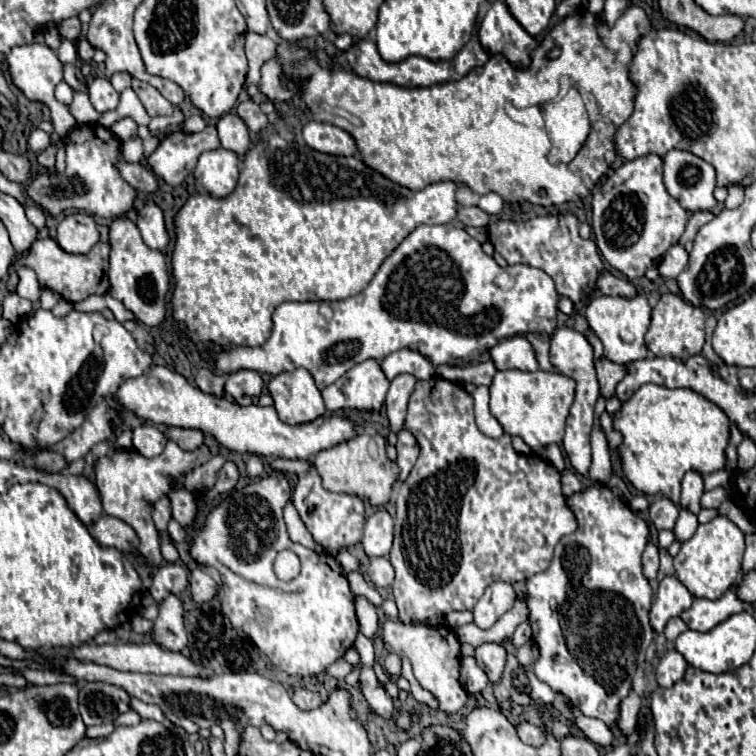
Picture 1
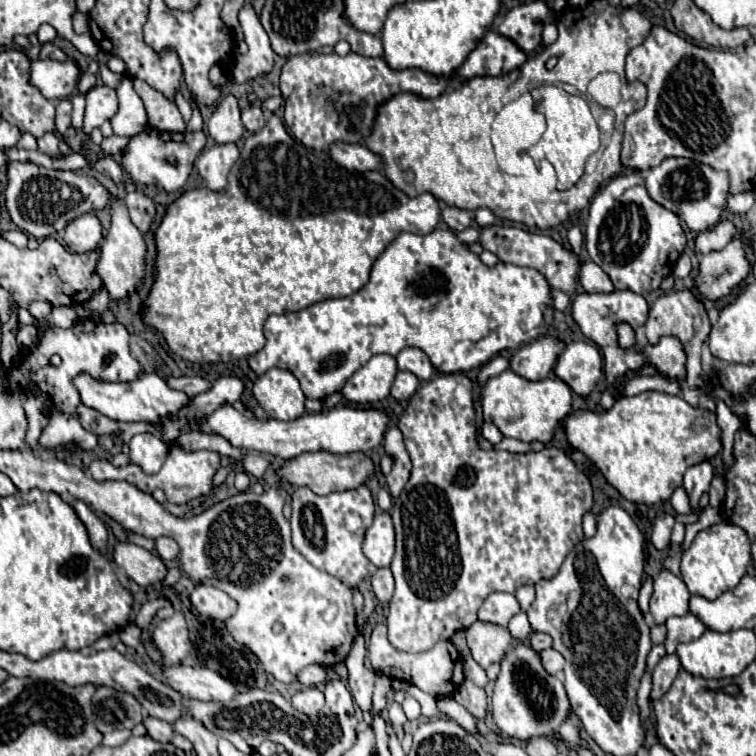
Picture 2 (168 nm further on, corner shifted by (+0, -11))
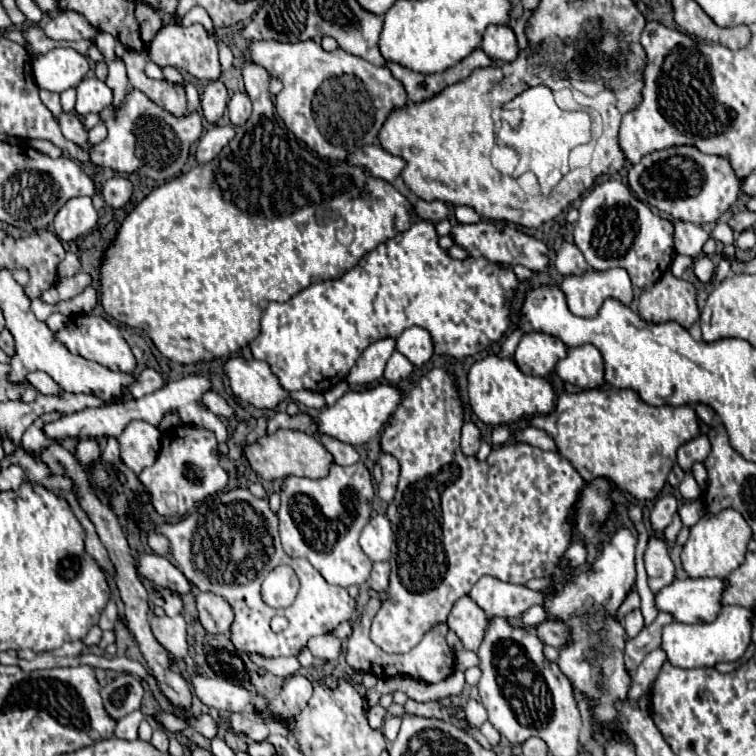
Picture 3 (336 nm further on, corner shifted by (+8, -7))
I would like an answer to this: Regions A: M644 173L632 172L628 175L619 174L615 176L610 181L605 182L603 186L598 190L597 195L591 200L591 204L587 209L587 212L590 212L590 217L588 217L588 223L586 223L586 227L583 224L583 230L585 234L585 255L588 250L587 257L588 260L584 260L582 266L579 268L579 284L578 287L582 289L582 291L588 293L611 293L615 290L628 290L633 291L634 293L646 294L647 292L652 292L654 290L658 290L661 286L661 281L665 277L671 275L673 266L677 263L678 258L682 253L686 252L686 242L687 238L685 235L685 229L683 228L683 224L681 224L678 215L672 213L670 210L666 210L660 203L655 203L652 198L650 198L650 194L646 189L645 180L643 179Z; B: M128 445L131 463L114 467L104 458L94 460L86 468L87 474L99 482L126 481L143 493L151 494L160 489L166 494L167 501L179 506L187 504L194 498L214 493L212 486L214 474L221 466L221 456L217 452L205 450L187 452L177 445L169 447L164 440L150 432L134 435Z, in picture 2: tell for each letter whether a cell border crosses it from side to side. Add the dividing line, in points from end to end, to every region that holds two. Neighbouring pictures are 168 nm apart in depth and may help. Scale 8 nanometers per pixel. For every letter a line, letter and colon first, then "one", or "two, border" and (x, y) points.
A: two, border (587, 260), (595, 262), (602, 269), (615, 289)
B: two, border (170, 447), (160, 468), (156, 472), (146, 473), (137, 464), (131, 462)

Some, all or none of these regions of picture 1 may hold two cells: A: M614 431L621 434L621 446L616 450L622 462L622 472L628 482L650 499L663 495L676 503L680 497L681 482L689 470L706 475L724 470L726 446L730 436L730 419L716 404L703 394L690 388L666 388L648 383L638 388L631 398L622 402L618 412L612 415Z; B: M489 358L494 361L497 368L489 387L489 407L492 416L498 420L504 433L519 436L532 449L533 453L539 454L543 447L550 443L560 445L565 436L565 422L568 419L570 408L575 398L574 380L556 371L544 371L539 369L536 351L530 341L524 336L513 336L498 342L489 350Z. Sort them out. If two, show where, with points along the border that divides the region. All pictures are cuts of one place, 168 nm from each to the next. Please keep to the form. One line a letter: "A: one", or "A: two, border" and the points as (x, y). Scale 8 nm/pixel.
A: one
B: two, border (539, 369), (532, 371), (516, 368), (497, 370)

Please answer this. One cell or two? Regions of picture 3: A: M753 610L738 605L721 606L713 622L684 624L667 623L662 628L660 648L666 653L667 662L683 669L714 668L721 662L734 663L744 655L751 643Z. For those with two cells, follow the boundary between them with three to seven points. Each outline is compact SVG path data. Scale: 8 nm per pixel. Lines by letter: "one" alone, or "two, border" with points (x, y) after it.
A: one

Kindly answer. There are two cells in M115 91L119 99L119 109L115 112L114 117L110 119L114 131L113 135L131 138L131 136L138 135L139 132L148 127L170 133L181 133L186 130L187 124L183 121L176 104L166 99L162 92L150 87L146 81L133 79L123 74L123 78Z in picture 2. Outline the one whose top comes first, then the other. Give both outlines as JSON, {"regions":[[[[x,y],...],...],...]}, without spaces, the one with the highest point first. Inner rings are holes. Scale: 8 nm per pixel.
{"regions":[[[[123,74],[115,91],[119,109],[110,119],[113,135],[131,138],[149,127],[143,101],[133,88],[133,78],[128,75]]],[[[133,79],[133,88],[143,101],[149,127],[157,131],[181,133],[186,130],[186,122],[175,103],[166,99],[162,92],[150,87],[142,79]]]]}

